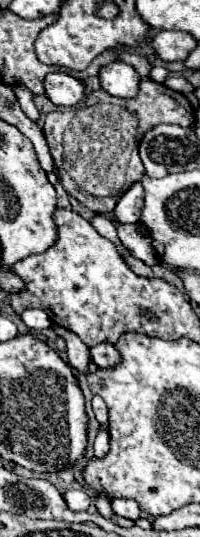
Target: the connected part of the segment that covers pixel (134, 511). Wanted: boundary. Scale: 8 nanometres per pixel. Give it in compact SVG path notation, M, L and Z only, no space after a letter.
M114 498L114 500L112 500L112 510L114 510L118 516L130 518L130 520L138 520L138 516L140 516L138 502L136 502L136 500L130 500L130 498Z

